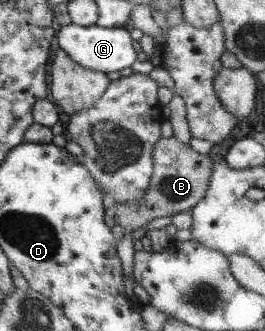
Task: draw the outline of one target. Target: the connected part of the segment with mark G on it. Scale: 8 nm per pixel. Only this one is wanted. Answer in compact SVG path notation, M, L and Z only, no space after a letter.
M70 23L61 26L58 32L58 46L74 62L90 70L101 73L120 72L123 68L131 67L136 62L137 52L132 44L130 32L123 28L106 28L103 26L80 26Z

